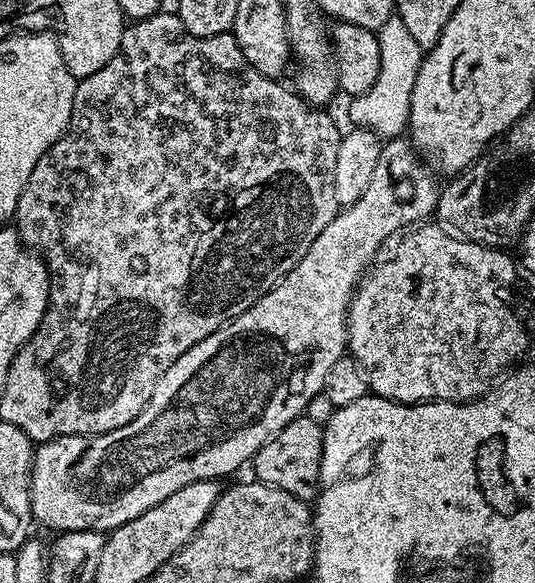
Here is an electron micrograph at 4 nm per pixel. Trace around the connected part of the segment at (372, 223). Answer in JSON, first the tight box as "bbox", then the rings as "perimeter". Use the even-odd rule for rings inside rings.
{"bbox":[30,136,440,534],"perimeter":[[[405,136],[389,138],[383,144],[380,159],[376,159],[376,168],[372,171],[372,180],[368,182],[368,188],[364,190],[364,195],[360,195],[360,199],[356,199],[356,203],[339,208],[332,223],[328,223],[328,227],[324,227],[324,231],[320,231],[320,235],[316,235],[316,239],[312,243],[312,247],[308,247],[304,259],[300,259],[300,263],[296,263],[296,267],[292,267],[292,271],[288,271],[288,275],[284,275],[281,283],[272,291],[268,291],[268,295],[264,295],[255,305],[248,307],[248,311],[232,318],[227,325],[220,326],[212,335],[200,339],[200,343],[196,343],[196,347],[184,351],[184,355],[180,355],[180,359],[176,359],[176,363],[172,363],[172,367],[168,367],[168,371],[164,371],[164,375],[160,375],[160,383],[156,383],[156,391],[152,391],[152,399],[148,399],[144,411],[140,411],[140,415],[136,415],[136,419],[132,419],[132,423],[107,433],[96,433],[89,437],[81,437],[80,435],[57,437],[51,441],[41,442],[35,448],[34,466],[30,472],[30,494],[32,495],[32,511],[35,522],[39,526],[47,525],[48,528],[54,529],[53,531],[58,533],[88,531],[90,529],[93,533],[105,534],[111,529],[119,529],[124,523],[136,519],[149,508],[156,507],[158,503],[163,503],[168,496],[175,494],[176,491],[193,481],[223,479],[222,477],[228,476],[229,473],[236,472],[245,461],[246,464],[253,462],[256,451],[260,451],[260,447],[264,447],[264,443],[268,443],[280,431],[284,431],[284,427],[288,427],[288,423],[292,423],[305,414],[308,403],[312,403],[315,395],[322,391],[324,379],[328,379],[328,370],[347,352],[346,317],[350,314],[350,301],[354,297],[354,291],[358,288],[359,281],[375,264],[376,258],[379,256],[379,254],[377,255],[378,248],[381,247],[382,241],[388,240],[393,233],[399,232],[398,234],[401,234],[403,231],[425,222],[429,218],[426,216],[429,213],[431,216],[437,210],[440,185],[439,182],[434,182],[433,176],[435,177],[435,174],[430,166],[418,156],[418,150],[410,144]]]}

